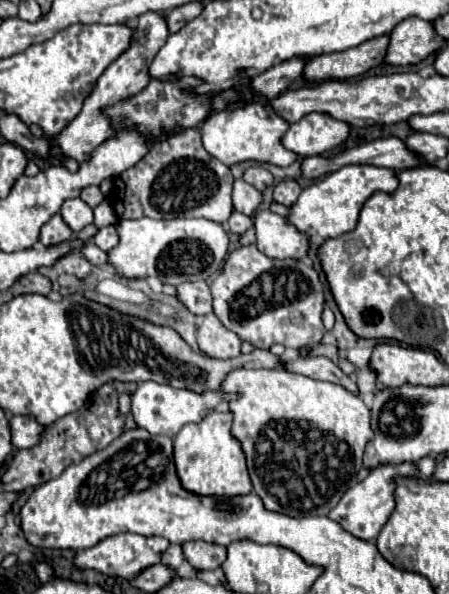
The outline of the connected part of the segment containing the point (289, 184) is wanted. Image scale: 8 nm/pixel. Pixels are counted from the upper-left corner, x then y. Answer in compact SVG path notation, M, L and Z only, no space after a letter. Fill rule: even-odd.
M281 180L273 190L273 200L289 206L293 204L293 200L297 200L299 194L301 194L301 186L295 180Z

